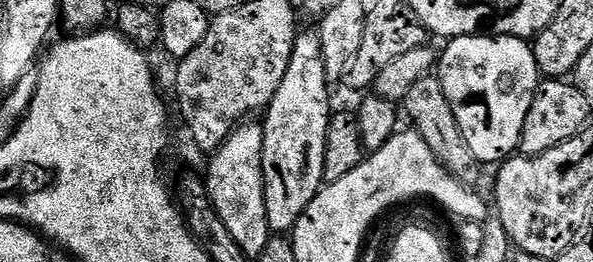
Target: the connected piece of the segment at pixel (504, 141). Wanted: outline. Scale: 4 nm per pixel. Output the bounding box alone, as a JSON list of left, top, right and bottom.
[437,35,541,164]

